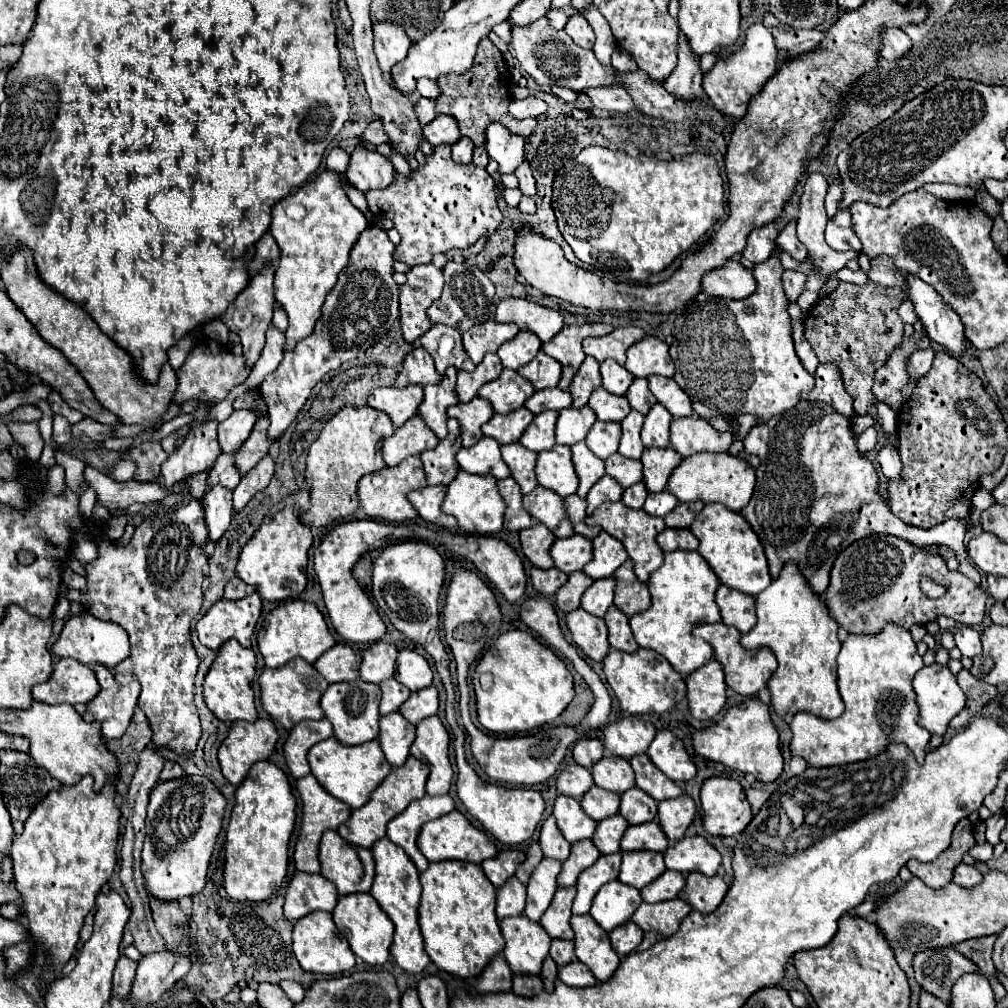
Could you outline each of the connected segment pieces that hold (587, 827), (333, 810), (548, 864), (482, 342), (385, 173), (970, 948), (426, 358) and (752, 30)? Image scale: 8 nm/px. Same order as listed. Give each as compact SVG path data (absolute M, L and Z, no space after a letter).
M557 796L553 804L553 816L557 826L567 842L579 842L593 836L597 822L591 822L583 810L579 810L579 802L571 796Z
M307 774L307 778L299 778L297 780L297 792L301 796L301 802L303 802L303 820L301 820L301 830L299 830L299 836L297 836L297 842L295 842L295 852L293 852L293 860L295 860L295 866L297 870L301 872L319 872L319 858L317 858L317 852L319 852L319 840L321 840L321 834L329 828L337 828L339 824L343 824L349 816L351 816L351 810L347 804L339 802L337 798L331 798L331 794L327 794L319 782L315 782L315 776L313 774Z
M543 858L535 872L529 878L527 884L527 906L525 906L525 916L533 922L539 922L543 912L549 908L553 894L557 890L557 874L561 872L561 862Z
M487 320L485 324L473 326L471 330L463 332L463 346L473 364L479 364L487 352L497 352L497 348L515 338L519 332L517 326L511 324L497 324L493 320Z
M357 144L351 152L345 176L357 190L367 192L375 188L387 188L387 184L393 182L395 168L377 150L369 150L367 146Z
M981 936L981 938L975 938L975 940L965 940L965 942L959 942L955 944L953 948L971 958L971 962L977 964L979 972L987 978L997 978L997 970L993 966L993 960L991 960L991 952L993 952L993 944L995 944L997 936Z
M417 346L413 352L407 354L405 362L403 362L403 370L399 372L395 386L397 388L405 388L409 384L419 384L419 386L427 386L427 384L439 384L441 382L441 374L437 374L435 366L433 366L433 358L431 354Z
M751 24L745 32L745 42L731 56L721 56L715 66L703 74L703 90L707 92L711 104L723 114L741 120L747 112L751 98L763 90L765 82L777 72L777 48L769 28L763 24Z

